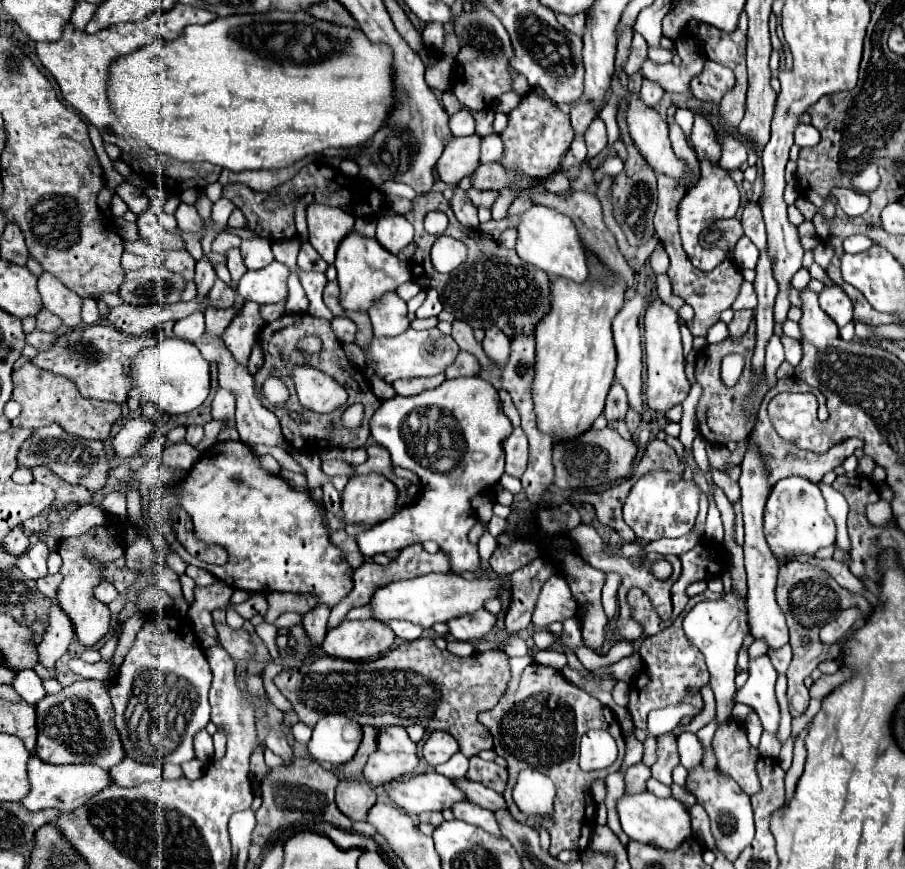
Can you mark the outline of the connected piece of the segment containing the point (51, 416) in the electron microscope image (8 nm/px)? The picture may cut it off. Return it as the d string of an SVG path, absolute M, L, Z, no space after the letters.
M26 363L22 369L14 371L12 381L14 381L12 399L22 405L22 413L12 421L12 427L36 429L48 423L60 423L64 431L72 435L104 441L110 437L114 421L120 417L120 405L84 399L70 379L52 375L50 371L44 371L40 367L32 367L32 363Z

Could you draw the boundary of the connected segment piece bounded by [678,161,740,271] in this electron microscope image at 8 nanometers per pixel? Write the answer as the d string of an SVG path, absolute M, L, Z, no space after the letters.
M700 161L700 171L702 171L704 179L700 179L700 183L696 187L692 187L692 191L688 191L678 205L678 227L680 227L682 247L694 267L701 271L711 271L728 257L728 253L722 251L720 247L702 247L700 233L706 231L706 227L710 229L716 221L730 219L736 215L736 211L740 207L740 191L736 187L736 183L730 179L728 171L724 171L722 167L714 167L708 161Z

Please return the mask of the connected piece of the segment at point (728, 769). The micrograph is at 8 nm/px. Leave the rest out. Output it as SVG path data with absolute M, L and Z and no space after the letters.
M726 721L716 729L712 751L722 775L730 775L746 795L754 795L760 789L756 775L758 751L748 743L742 723Z

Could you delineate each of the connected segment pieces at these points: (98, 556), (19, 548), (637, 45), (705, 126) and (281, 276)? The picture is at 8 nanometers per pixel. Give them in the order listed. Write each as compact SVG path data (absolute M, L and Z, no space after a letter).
M105 514L105 522L103 527L102 525L94 527L80 537L60 541L60 547L58 547L58 553L62 557L60 573L64 575L64 581L58 587L58 603L62 611L66 611L66 615L72 619L78 641L88 647L92 647L98 639L102 639L108 633L108 623L110 623L108 607L100 603L92 591L100 581L104 581L104 575L102 575L104 569L116 559L124 557L124 551L126 551L124 543L120 540L119 527L112 525L109 514Z
M16 525L14 531L10 535L6 535L4 539L4 547L8 547L8 551L12 551L12 555L24 553L30 545L30 537L24 533L24 525Z
M634 31L632 51L630 51L630 57L628 57L626 65L624 65L624 71L626 71L628 75L634 75L634 73L640 69L642 61L646 59L646 55L648 55L648 43L642 39L642 35L640 35L638 31Z
M702 113L694 115L690 141L694 145L694 151L696 151L698 159L708 159L710 163L719 160L721 148L716 140L716 133L710 122L708 122L708 119Z
M272 261L270 265L258 269L258 271L246 271L236 287L236 295L244 301L256 301L256 303L278 303L286 297L288 269Z

